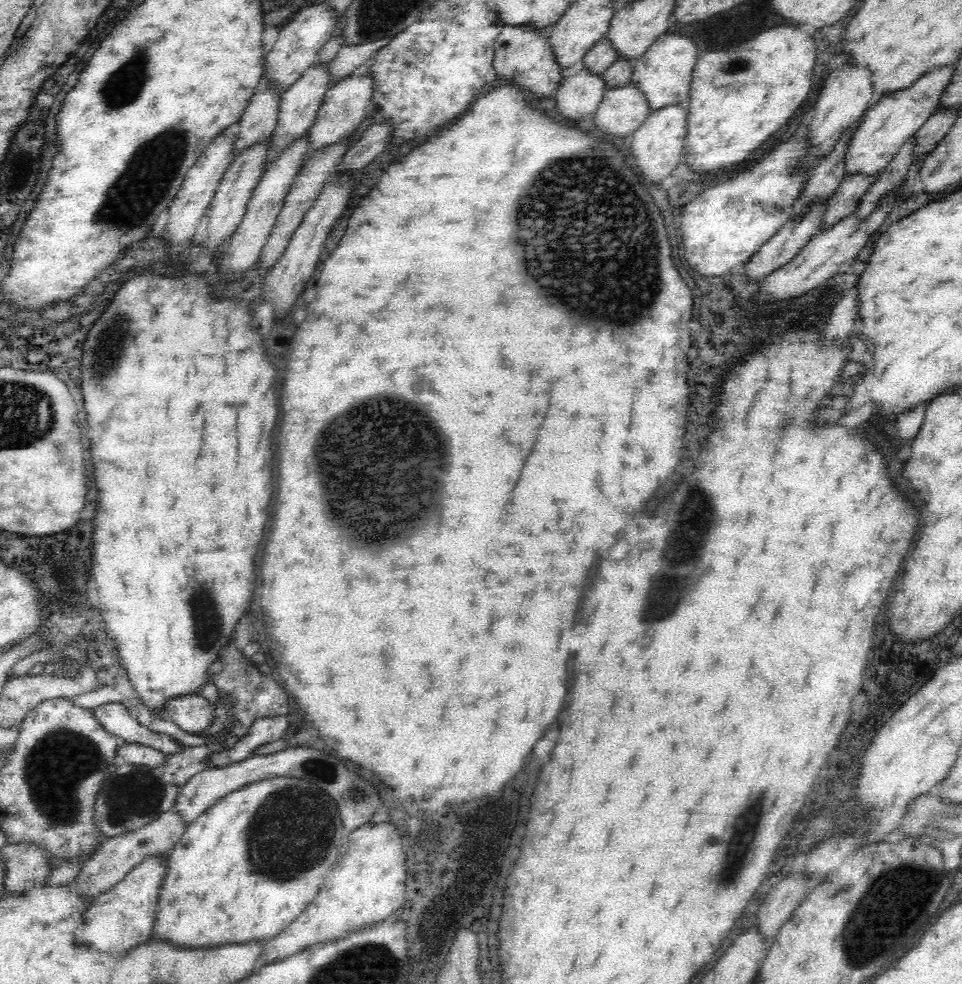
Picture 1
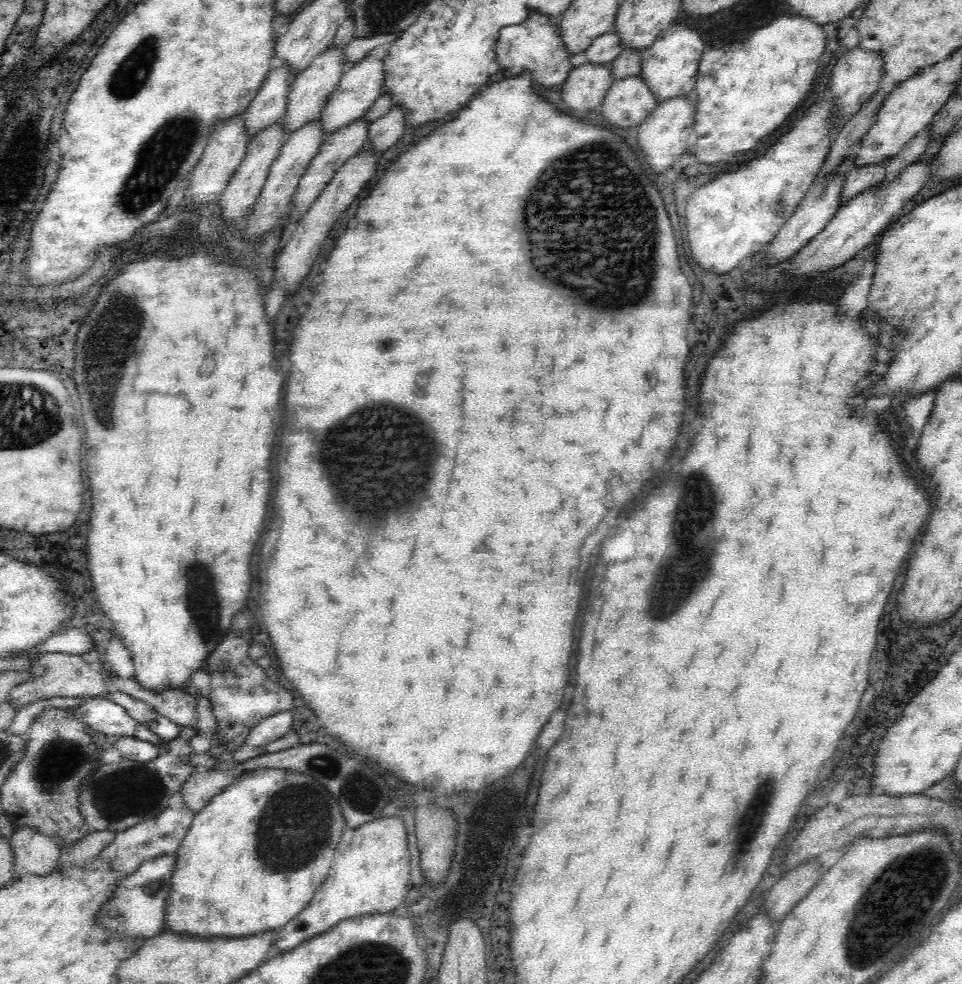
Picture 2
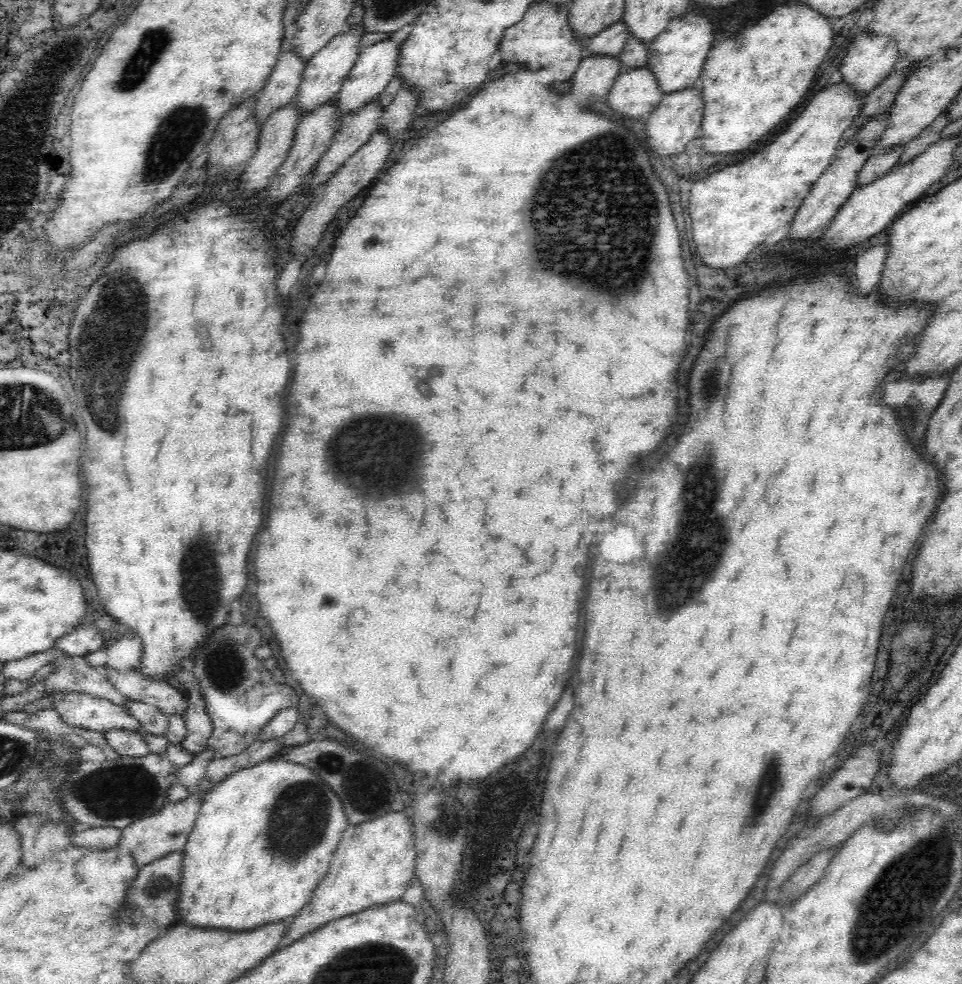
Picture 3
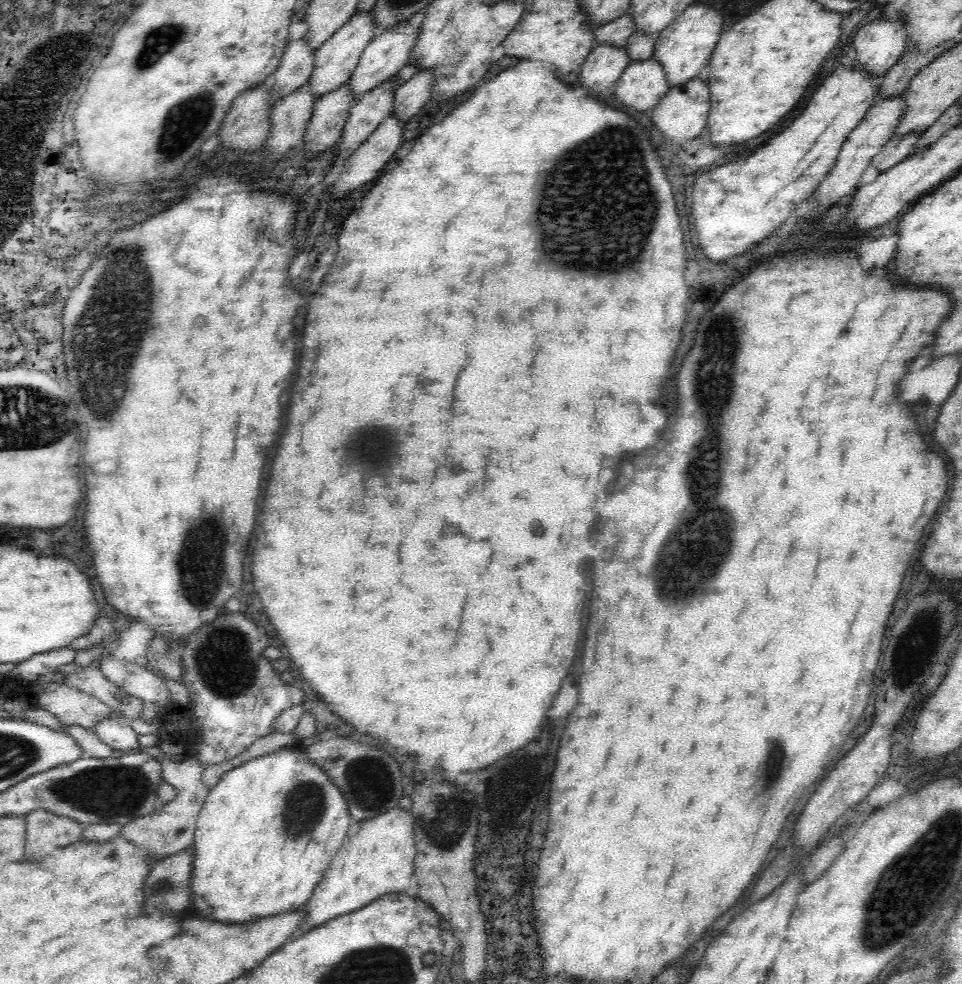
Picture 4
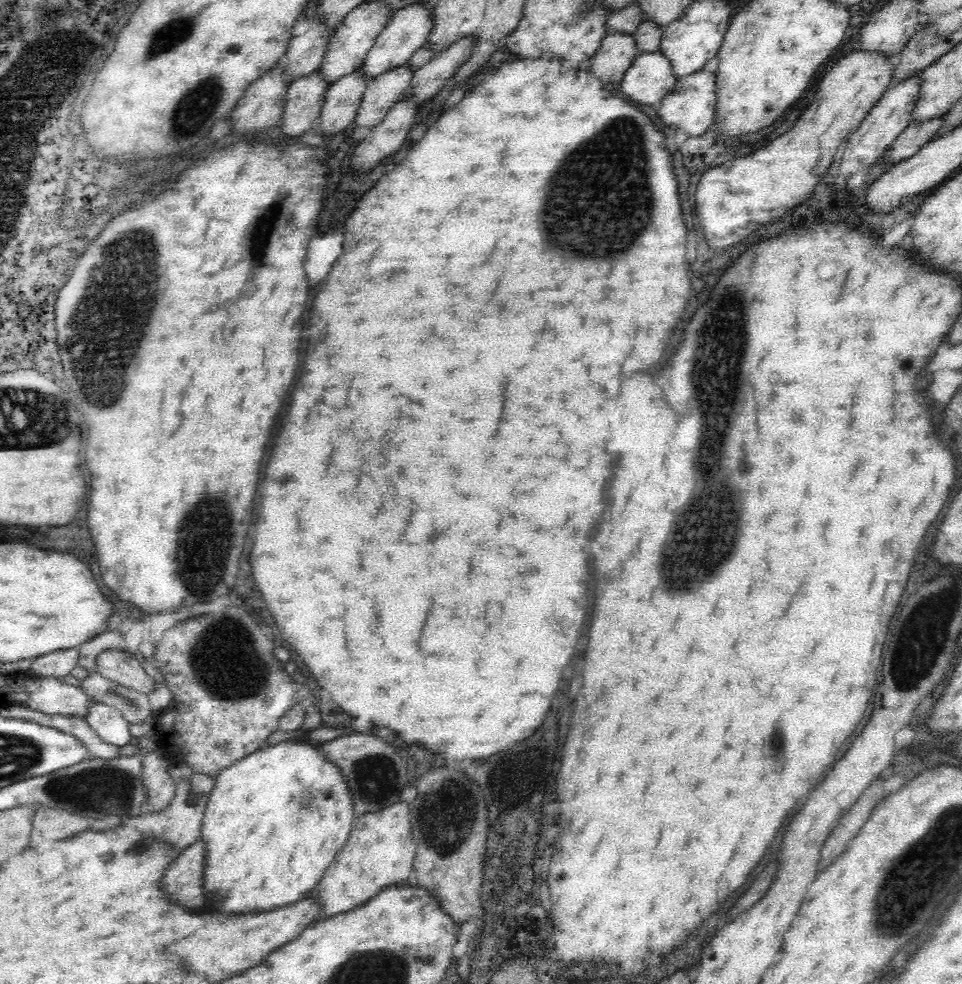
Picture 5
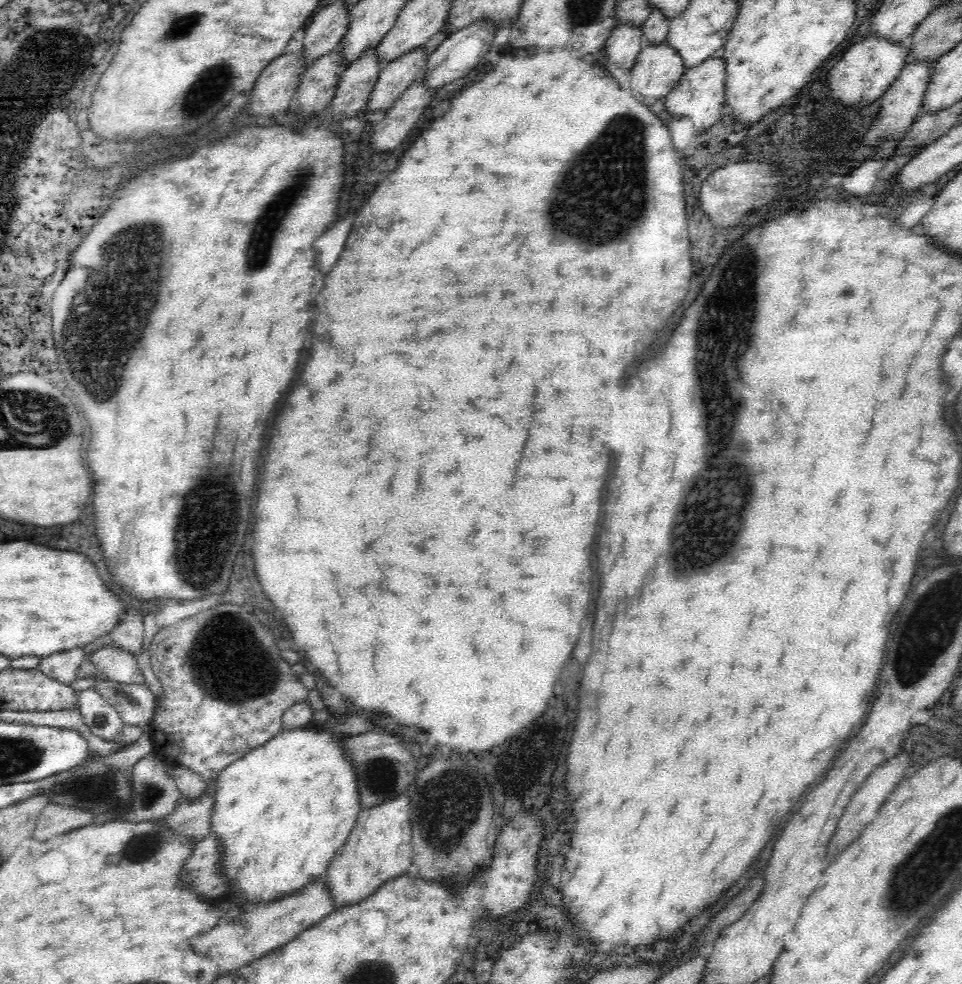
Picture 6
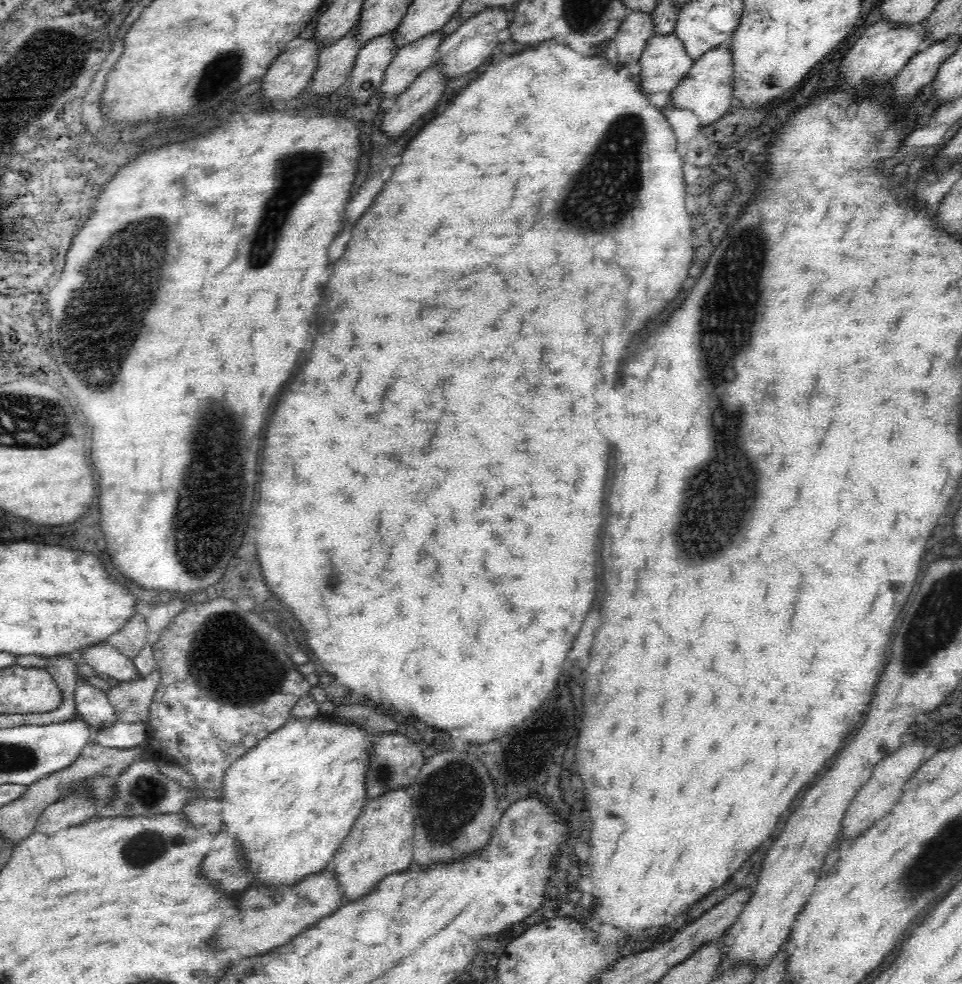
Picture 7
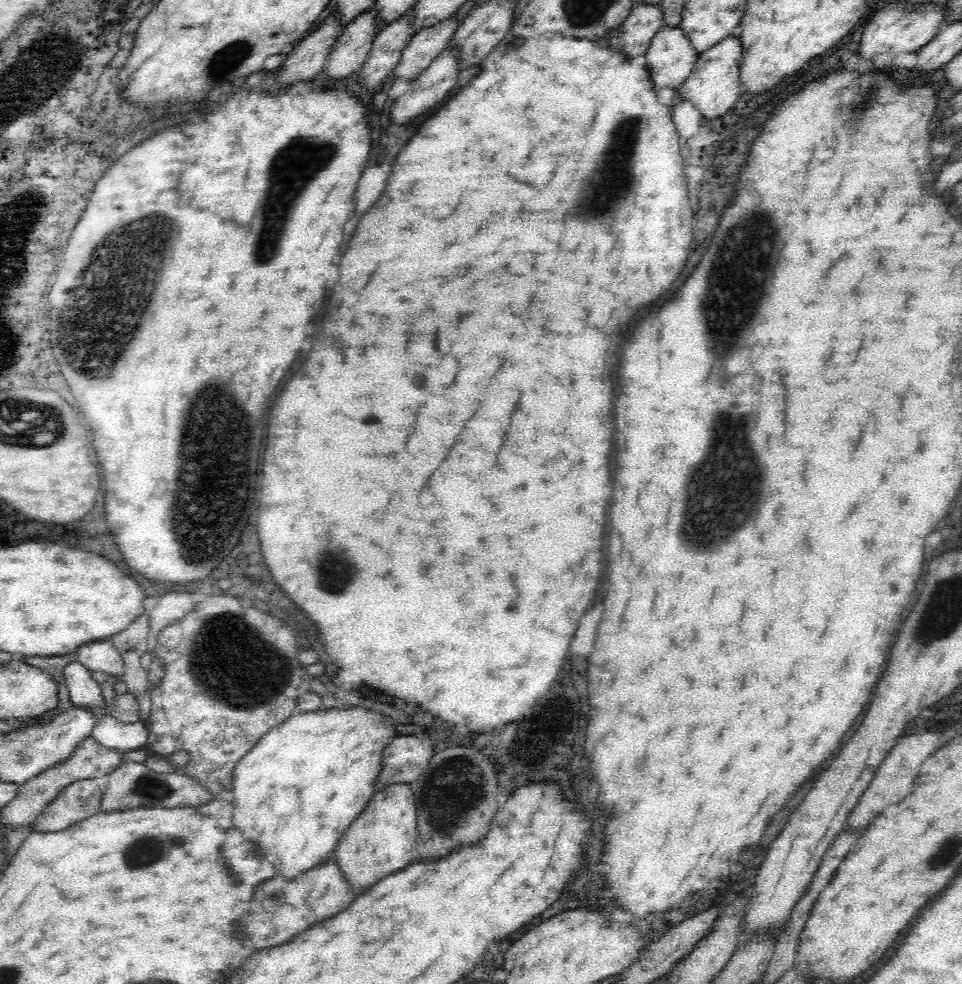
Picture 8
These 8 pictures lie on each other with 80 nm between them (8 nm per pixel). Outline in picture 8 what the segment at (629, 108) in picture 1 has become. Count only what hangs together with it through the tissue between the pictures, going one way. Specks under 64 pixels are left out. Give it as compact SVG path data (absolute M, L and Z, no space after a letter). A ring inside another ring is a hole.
M663 26L648 47L647 68L653 88L678 90L697 65L700 52L695 52L681 26Z

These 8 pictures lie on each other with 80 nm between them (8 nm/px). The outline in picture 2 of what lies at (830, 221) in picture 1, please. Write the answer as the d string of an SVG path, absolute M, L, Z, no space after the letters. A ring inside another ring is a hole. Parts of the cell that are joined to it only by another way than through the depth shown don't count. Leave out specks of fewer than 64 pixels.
M886 158L886 160L880 160L876 164L869 166L858 166L854 170L850 171L848 178L845 179L845 185L843 186L841 192L841 202L848 202L852 196L856 196L858 192L874 186L874 184L879 184L883 182L886 178L886 169L888 163L892 160L891 158Z

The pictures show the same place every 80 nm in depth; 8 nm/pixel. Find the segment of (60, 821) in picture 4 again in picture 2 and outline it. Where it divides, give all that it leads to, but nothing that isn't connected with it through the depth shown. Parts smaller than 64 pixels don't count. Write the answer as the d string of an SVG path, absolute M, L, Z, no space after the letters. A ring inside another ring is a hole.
M18 826L12 834L13 878L29 874L44 874L56 868L61 858L62 841L45 836L32 826Z

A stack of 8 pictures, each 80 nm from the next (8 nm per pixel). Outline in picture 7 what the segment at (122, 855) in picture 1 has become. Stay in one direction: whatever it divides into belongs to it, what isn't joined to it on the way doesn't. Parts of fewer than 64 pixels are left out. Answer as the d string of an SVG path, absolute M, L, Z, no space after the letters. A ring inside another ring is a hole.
M200 796L188 802L182 811L194 826L203 826L212 834L218 834L220 828L224 828L222 806L218 798Z

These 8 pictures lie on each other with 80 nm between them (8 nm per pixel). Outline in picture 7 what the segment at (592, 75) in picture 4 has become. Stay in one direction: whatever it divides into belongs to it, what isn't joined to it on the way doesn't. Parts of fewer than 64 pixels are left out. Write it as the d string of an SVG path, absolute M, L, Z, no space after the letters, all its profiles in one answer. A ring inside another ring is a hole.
M632 10L622 21L614 40L618 48L617 63L626 66L639 62L648 40L655 35L653 12Z

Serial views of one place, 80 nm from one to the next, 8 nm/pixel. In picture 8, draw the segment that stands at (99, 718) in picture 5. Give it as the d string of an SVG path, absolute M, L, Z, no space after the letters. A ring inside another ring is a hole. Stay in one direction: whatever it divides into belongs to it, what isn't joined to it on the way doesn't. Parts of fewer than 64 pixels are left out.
M69 662L63 668L62 674L66 689L68 689L70 704L85 706L85 708L97 706L102 714L109 712L106 710L106 702L102 697L100 684L92 679L90 670L81 662Z

